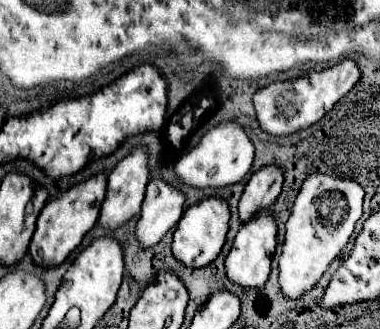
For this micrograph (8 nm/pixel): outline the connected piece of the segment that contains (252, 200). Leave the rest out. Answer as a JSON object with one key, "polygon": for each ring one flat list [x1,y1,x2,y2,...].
{"polygon":[[263,167,251,175,239,201,241,223,251,221,257,213,267,211,279,197,283,185,283,171,279,167]]}

